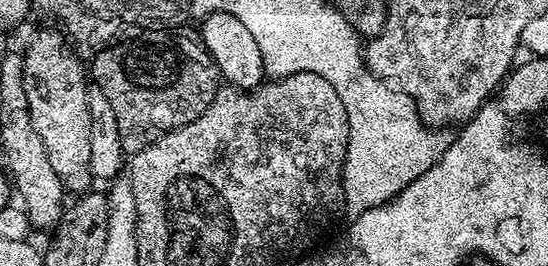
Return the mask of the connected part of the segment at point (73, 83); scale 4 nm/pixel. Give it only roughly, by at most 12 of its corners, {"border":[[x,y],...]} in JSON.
{"border":[[59,29],[23,51],[26,100],[65,191],[93,185],[90,78]]}

